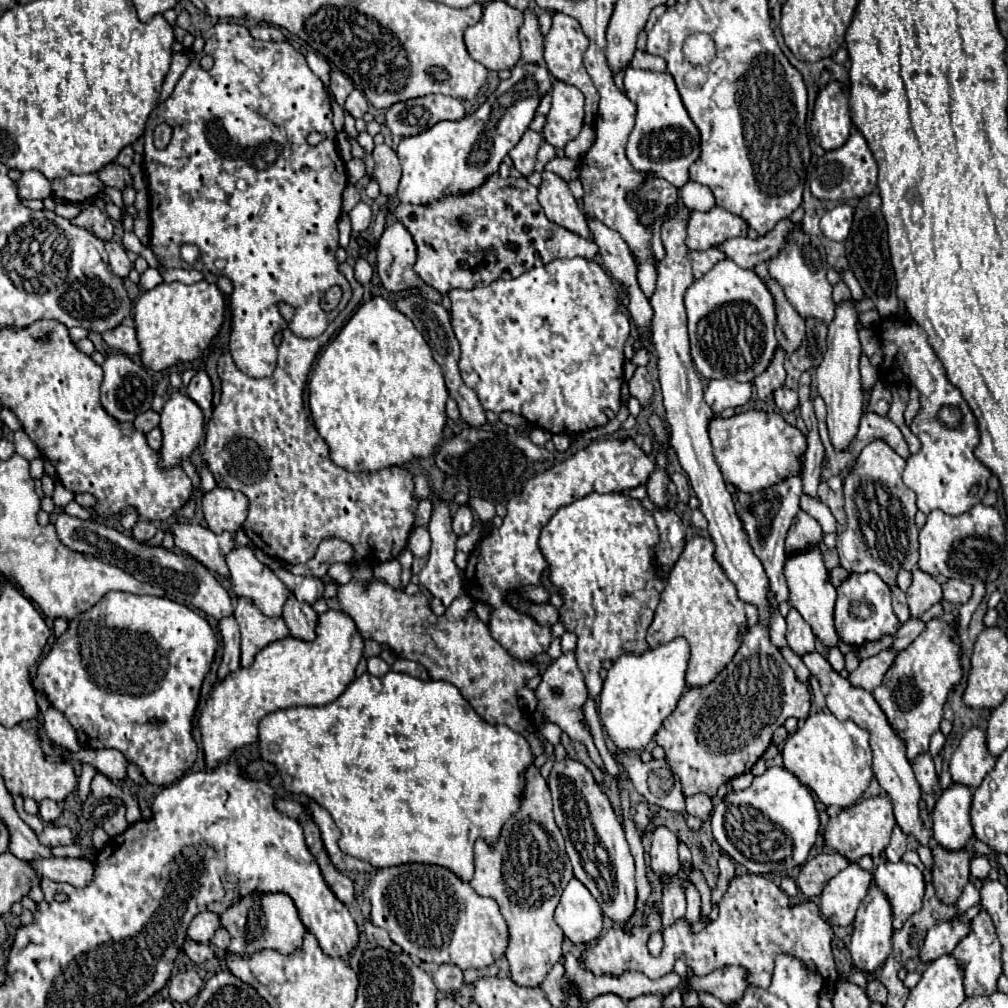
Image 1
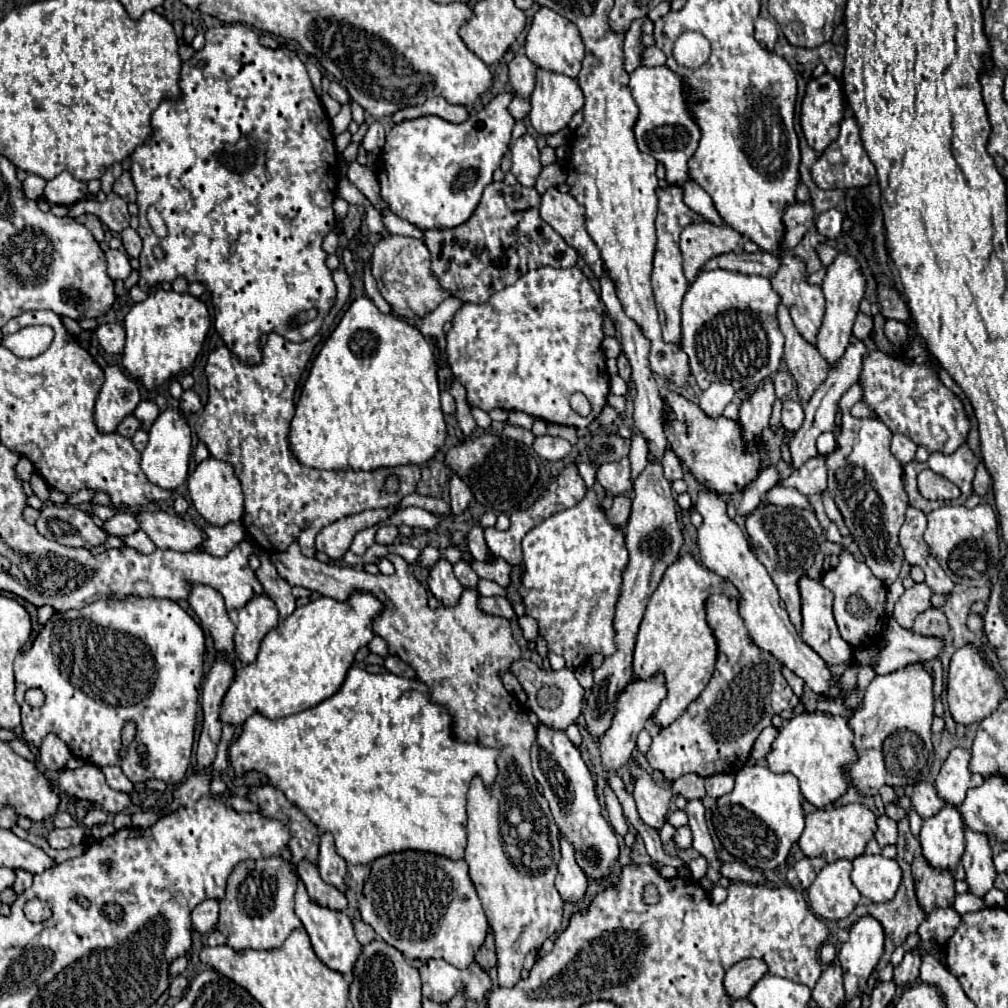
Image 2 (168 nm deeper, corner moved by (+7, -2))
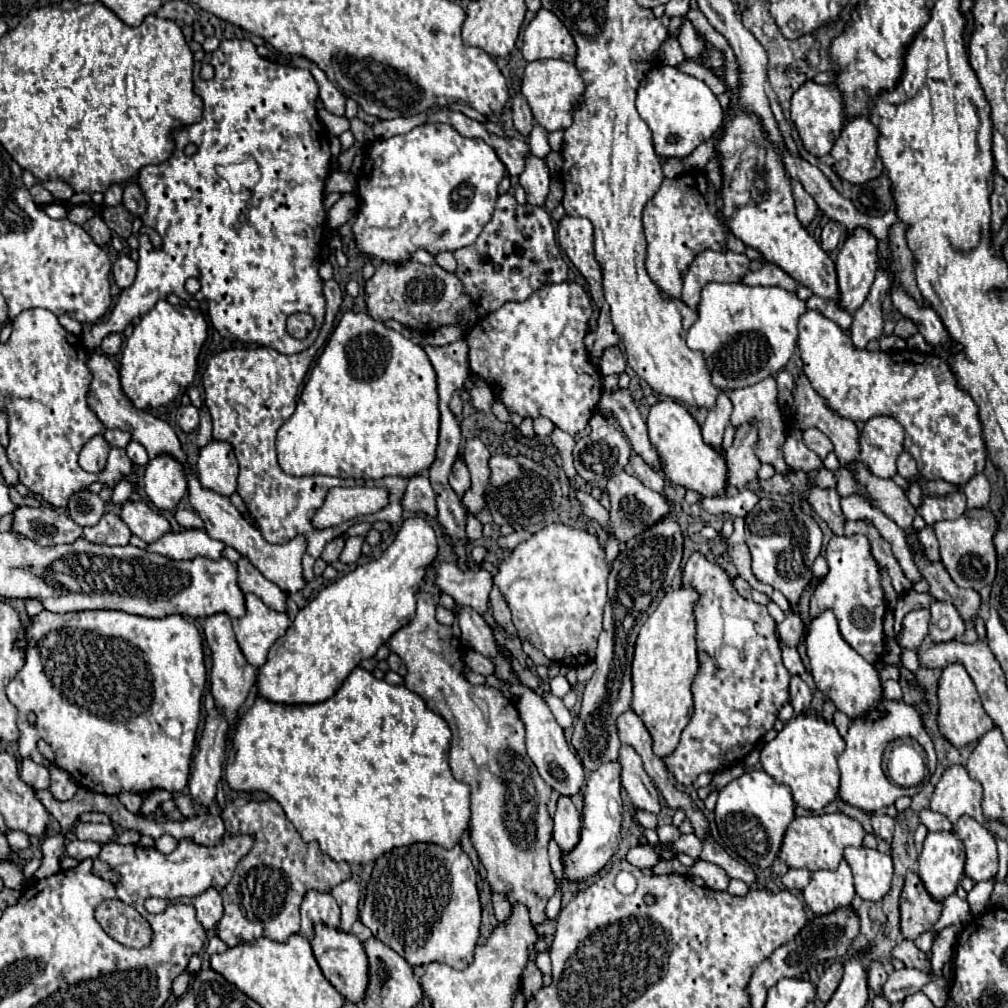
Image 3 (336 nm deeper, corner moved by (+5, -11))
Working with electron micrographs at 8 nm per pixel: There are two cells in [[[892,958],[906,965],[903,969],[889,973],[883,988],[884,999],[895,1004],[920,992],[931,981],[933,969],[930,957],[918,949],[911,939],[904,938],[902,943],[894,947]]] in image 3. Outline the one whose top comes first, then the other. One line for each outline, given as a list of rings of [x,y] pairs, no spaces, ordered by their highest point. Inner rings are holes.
[[[904,938],[893,950],[893,959],[898,959],[906,965],[905,967],[918,969],[925,974],[931,974],[933,969],[930,964],[930,957],[918,949],[914,940]]]
[[[903,967],[888,974],[883,988],[884,999],[890,1004],[903,1002],[906,997],[913,996],[931,981],[933,974],[910,967]]]

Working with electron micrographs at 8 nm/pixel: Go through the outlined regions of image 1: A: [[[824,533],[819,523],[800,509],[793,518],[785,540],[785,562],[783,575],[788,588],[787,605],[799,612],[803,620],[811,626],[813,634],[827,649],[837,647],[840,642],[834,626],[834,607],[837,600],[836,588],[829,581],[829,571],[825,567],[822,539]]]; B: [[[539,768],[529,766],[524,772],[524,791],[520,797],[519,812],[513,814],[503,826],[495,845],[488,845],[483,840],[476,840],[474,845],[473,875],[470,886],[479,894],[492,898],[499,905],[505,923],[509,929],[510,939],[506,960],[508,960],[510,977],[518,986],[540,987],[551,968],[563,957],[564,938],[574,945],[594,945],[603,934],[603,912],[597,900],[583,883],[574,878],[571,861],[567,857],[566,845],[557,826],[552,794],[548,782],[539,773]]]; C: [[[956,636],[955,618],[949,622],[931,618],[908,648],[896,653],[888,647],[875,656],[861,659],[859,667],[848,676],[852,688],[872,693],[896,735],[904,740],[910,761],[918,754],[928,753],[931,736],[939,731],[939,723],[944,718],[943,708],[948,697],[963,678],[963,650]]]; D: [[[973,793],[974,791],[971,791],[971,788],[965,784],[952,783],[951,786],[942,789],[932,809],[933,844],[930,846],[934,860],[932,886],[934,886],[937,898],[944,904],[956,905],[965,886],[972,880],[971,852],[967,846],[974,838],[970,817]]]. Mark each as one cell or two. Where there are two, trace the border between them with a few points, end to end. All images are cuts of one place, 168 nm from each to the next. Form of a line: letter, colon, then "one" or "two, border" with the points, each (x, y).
A: two, border (820, 546), (818, 544), (786, 553)
B: two, border (573, 878), (564, 887), (553, 913), (554, 922), (564, 937)
C: two, border (896, 653), (880, 684), (872, 693)
D: two, border (933, 842), (938, 842), (944, 847), (954, 850), (966, 847)

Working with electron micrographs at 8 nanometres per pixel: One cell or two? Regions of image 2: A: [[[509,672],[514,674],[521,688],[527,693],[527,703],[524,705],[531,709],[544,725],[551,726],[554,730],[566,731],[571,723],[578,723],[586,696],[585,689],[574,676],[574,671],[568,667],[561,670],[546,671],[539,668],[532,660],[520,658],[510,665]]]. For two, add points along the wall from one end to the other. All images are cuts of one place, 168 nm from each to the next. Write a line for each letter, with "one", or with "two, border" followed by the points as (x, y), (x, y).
A: one

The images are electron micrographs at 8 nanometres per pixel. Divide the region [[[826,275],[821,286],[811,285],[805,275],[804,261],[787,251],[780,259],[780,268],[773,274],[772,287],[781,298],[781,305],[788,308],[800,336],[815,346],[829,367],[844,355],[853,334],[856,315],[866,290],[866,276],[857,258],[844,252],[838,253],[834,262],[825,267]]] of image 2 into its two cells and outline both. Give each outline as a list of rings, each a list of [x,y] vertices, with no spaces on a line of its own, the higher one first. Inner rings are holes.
[[[787,251],[785,256],[780,259],[779,270],[769,280],[771,280],[772,287],[781,298],[781,305],[788,308],[793,324],[800,336],[806,342],[815,346],[817,344],[817,334],[824,319],[825,299],[821,286],[811,285],[807,281],[804,261],[797,258],[791,251]]]
[[[844,252],[838,253],[834,262],[825,267],[826,275],[821,288],[825,299],[825,314],[822,325],[817,334],[815,345],[820,355],[823,356],[829,367],[836,364],[844,355],[850,342],[850,335],[853,334],[853,325],[856,315],[859,314],[860,302],[863,300],[866,290],[866,276],[863,273],[861,263],[857,258]]]

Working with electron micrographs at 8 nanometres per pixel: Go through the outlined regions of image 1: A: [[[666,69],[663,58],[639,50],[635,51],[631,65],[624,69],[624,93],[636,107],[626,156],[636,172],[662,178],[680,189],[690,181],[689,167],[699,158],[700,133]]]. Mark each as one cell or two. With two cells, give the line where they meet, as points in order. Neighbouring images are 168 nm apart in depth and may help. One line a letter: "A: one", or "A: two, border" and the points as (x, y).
A: two, border (630, 65), (650, 71), (665, 71)

